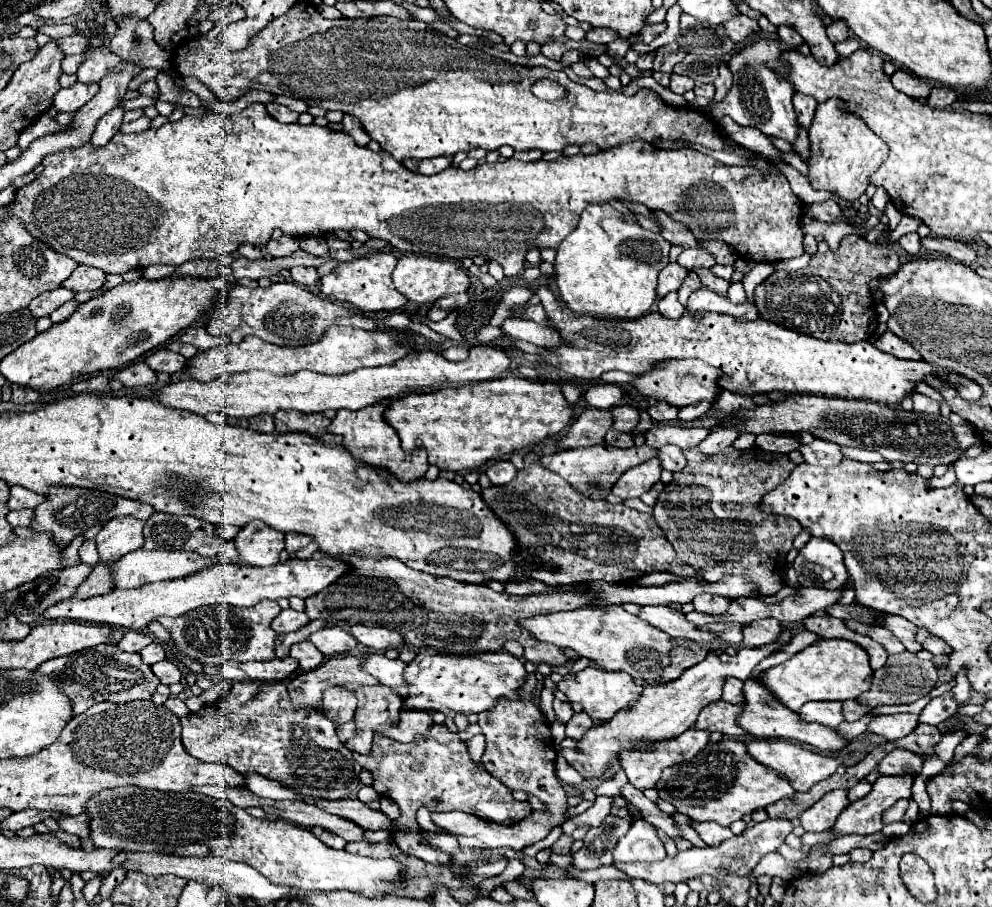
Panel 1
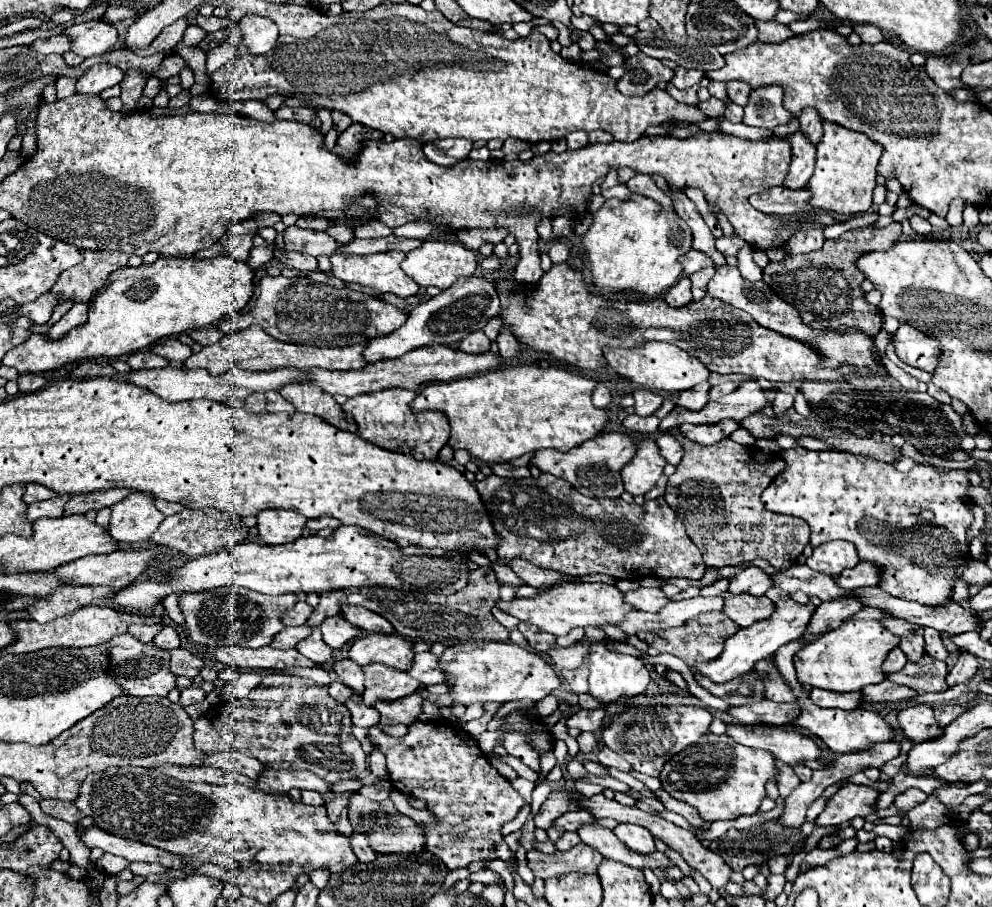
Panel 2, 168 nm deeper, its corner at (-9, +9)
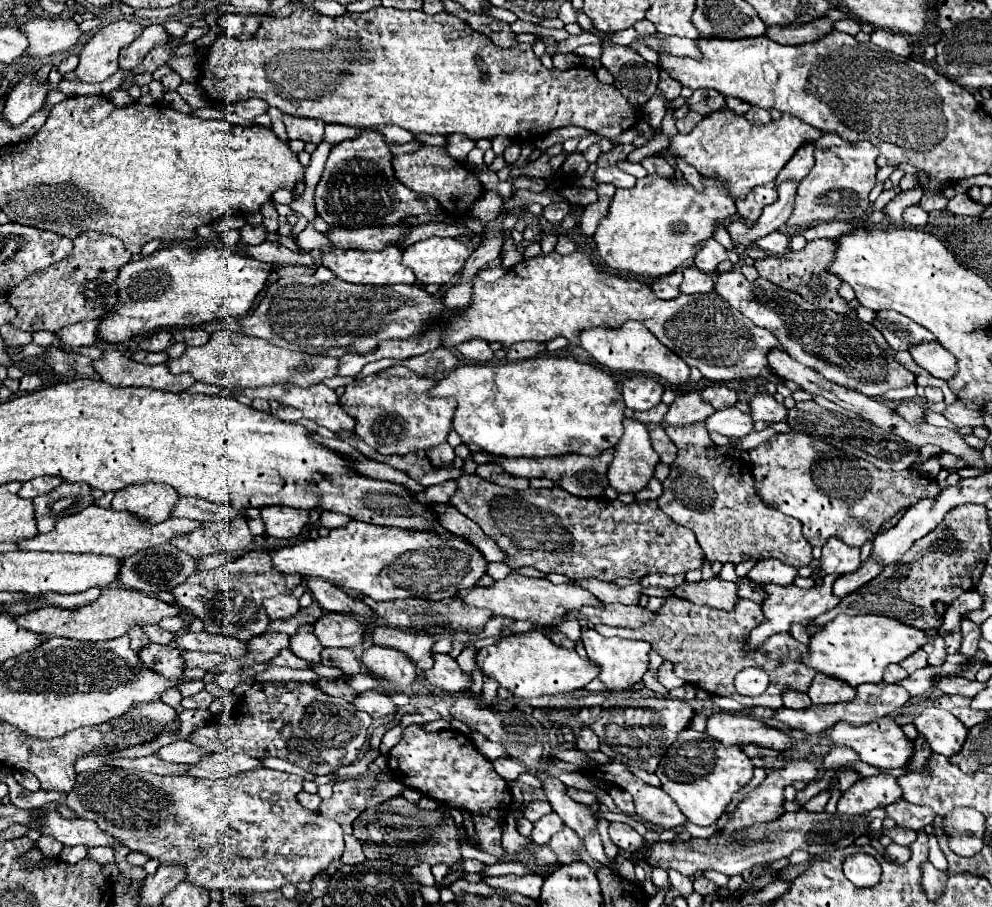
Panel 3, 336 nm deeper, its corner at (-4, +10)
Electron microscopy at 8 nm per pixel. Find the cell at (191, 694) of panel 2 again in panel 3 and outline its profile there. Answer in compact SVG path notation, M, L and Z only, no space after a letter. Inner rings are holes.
M206 690L190 696L190 698L182 698L182 708L200 708L200 710L206 710L210 704L214 702L214 696Z

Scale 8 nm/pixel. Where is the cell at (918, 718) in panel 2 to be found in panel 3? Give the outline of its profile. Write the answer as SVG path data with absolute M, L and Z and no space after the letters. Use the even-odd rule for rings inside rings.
M926 708L916 720L914 726L928 740L930 748L944 756L954 756L960 752L968 730L956 716L942 708Z

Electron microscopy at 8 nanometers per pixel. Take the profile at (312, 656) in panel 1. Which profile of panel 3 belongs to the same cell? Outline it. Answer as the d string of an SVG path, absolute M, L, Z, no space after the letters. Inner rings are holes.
M304 624L300 628L300 632L296 632L294 636L290 636L290 650L308 660L308 662L320 662L320 652L322 652L322 644L318 642L318 638L312 632L312 624Z

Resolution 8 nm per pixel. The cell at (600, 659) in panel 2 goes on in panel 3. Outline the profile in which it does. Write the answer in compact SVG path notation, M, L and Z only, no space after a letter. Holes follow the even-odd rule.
M588 628L582 632L582 642L588 652L588 658L594 660L596 664L602 666L600 670L600 680L606 684L608 690L612 688L626 688L630 684L636 684L646 672L648 672L648 652L652 646L644 640L624 640L624 638L606 638L598 634L594 628Z

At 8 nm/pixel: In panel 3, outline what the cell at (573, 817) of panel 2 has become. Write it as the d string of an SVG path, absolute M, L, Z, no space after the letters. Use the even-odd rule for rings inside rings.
M550 812L534 824L530 838L534 844L546 844L550 840L550 836L554 836L558 830L562 830L562 826L564 826L564 822L560 820L560 816L556 816L556 812Z

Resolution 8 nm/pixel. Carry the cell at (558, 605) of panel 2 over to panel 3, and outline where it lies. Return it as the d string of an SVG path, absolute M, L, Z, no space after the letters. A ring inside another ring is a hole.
M508 574L502 580L494 580L490 586L474 586L468 590L460 590L458 598L462 598L470 606L488 608L496 616L508 616L514 620L530 620L540 624L552 624L554 618L564 618L566 612L578 610L582 606L600 606L596 596L586 592L574 584L552 584L546 578L528 578L522 574Z

